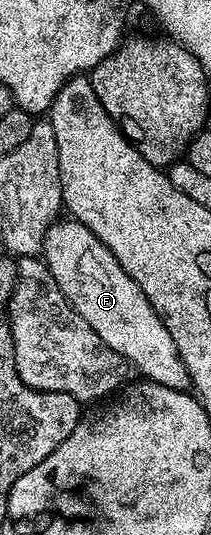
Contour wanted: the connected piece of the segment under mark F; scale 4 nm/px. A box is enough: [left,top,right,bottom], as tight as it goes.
[42,218,189,390]

